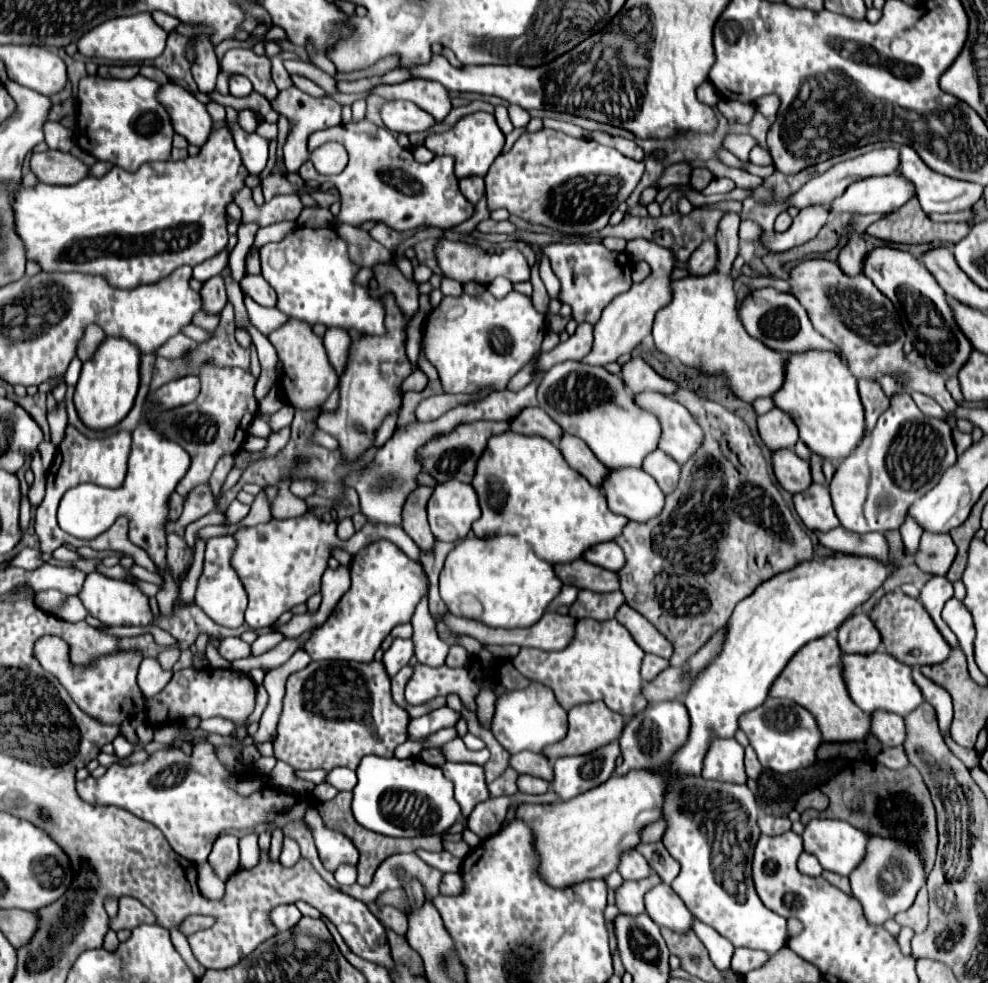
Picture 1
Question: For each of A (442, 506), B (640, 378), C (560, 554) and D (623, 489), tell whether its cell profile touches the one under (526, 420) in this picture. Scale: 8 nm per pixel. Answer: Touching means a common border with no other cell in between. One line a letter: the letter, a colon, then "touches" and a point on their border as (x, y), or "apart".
A: apart
B: apart
C: touches (535, 435)
D: apart

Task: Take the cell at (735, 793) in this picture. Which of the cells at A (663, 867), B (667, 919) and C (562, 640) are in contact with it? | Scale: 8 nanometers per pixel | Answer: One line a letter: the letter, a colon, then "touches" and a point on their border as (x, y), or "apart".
A: touches (673, 858)
B: touches (682, 901)
C: apart

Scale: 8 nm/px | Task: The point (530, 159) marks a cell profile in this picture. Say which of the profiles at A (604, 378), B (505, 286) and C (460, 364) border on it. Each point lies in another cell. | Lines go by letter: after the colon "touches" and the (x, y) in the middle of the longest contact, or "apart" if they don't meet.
A: apart
B: apart
C: apart

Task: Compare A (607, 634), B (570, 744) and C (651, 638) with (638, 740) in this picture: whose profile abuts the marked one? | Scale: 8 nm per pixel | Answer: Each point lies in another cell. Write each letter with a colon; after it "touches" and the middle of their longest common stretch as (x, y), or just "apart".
A: touches (638, 712)
B: touches (622, 730)
C: apart

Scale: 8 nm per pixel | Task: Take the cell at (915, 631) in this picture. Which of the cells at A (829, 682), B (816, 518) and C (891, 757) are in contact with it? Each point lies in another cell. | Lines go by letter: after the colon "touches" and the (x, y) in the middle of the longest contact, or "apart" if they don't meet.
A: apart
B: apart
C: apart

